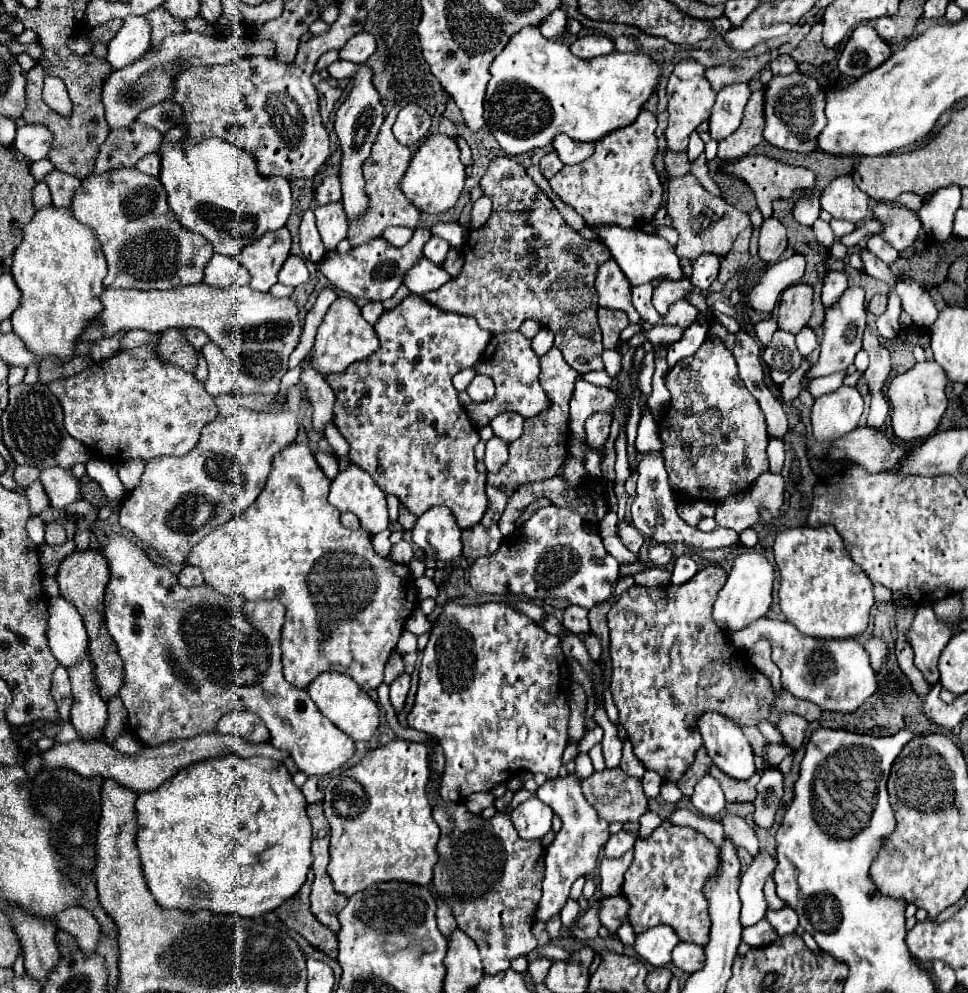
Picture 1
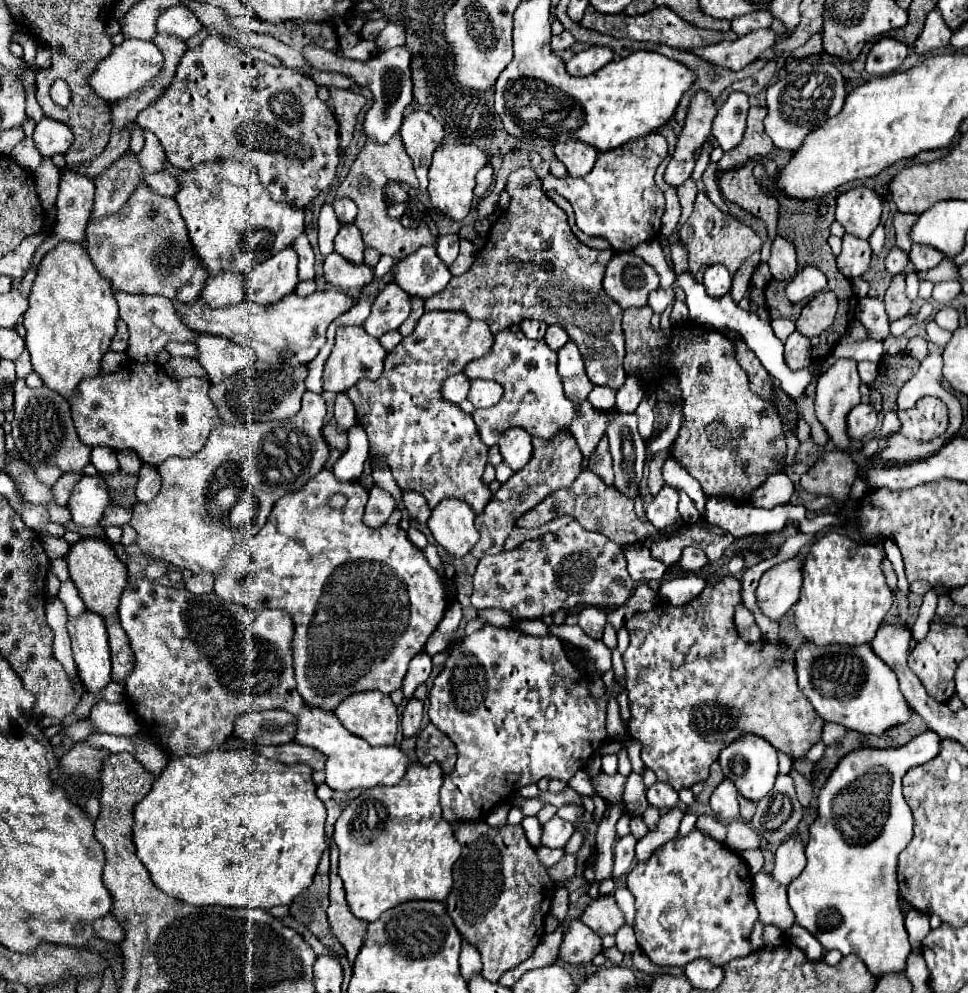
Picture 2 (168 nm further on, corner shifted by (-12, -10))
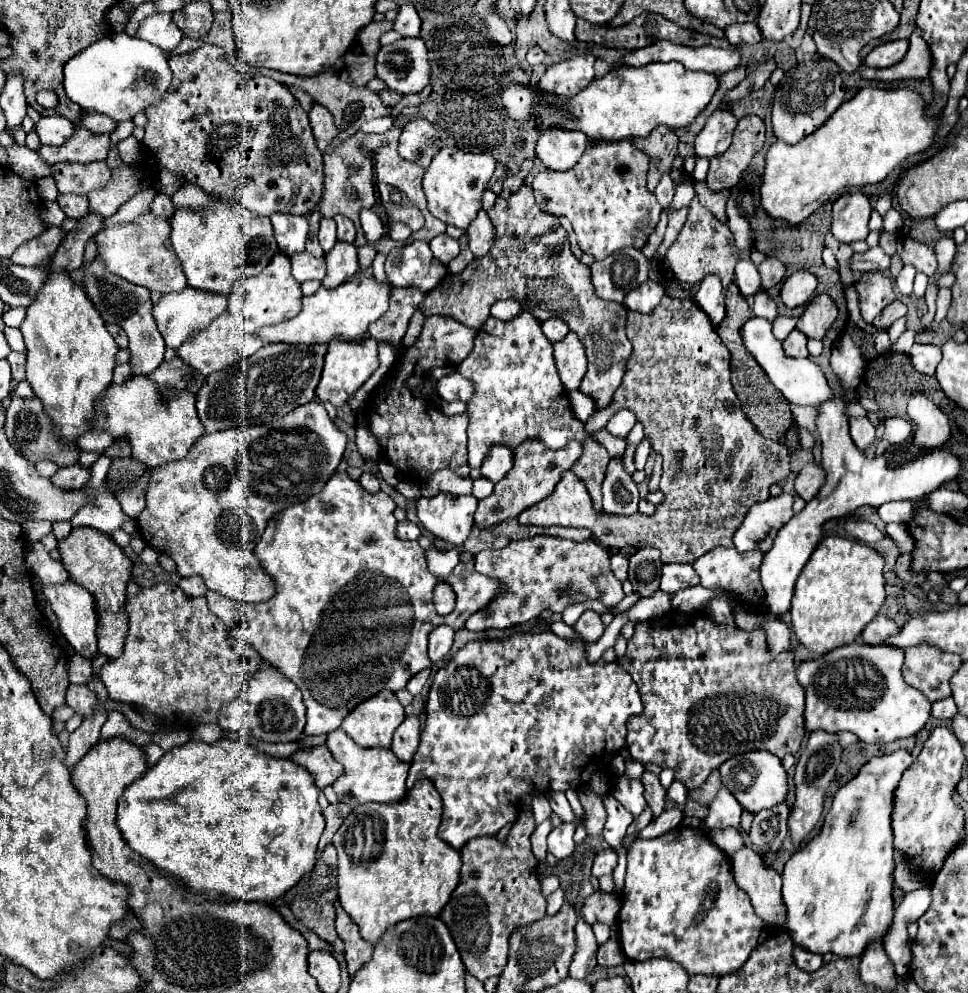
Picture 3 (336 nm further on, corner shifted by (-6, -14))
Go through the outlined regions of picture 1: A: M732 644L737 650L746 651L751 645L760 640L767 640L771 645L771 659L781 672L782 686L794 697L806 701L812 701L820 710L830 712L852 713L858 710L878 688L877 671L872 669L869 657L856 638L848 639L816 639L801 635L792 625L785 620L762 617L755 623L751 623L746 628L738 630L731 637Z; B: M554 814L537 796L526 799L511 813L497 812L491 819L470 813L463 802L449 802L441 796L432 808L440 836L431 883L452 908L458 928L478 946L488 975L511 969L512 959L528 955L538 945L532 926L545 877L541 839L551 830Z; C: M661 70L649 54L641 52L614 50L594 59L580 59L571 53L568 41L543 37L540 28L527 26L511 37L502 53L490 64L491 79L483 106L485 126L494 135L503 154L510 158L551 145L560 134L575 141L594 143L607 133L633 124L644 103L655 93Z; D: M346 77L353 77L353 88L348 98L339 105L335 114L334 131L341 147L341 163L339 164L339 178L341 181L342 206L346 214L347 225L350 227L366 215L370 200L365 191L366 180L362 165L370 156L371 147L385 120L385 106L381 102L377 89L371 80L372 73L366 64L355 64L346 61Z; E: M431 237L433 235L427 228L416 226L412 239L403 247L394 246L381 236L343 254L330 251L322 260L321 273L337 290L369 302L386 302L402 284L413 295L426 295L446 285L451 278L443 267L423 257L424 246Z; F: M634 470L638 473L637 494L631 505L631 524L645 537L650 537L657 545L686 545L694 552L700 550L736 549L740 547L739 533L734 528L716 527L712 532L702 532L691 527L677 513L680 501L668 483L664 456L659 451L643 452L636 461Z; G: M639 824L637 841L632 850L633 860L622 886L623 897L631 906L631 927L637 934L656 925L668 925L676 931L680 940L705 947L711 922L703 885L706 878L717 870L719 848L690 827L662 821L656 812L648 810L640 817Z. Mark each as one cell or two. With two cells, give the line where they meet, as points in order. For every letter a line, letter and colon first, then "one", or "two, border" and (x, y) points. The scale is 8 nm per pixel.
A: one
B: two, border (509, 814), (508, 816), (515, 831), (522, 838), (537, 838), (540, 840)
C: one
D: one
E: two, border (422, 255), (405, 273), (402, 278), (403, 283)
F: one
G: two, border (663, 821), (647, 837), (637, 839)

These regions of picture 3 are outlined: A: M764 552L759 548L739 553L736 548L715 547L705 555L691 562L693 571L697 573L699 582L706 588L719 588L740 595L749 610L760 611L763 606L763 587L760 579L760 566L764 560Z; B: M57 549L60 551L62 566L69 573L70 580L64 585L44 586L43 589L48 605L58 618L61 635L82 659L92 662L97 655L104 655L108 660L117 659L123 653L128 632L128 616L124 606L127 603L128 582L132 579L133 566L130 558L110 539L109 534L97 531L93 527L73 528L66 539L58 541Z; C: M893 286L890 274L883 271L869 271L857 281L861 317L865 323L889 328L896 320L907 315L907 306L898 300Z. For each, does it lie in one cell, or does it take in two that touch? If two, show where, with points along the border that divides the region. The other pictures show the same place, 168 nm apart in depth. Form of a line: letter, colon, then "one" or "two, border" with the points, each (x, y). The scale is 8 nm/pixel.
A: one
B: two, border (70, 580), (74, 580), (85, 589), (95, 602), (96, 650), (99, 654)
C: two, border (896, 297), (872, 320), (871, 324)

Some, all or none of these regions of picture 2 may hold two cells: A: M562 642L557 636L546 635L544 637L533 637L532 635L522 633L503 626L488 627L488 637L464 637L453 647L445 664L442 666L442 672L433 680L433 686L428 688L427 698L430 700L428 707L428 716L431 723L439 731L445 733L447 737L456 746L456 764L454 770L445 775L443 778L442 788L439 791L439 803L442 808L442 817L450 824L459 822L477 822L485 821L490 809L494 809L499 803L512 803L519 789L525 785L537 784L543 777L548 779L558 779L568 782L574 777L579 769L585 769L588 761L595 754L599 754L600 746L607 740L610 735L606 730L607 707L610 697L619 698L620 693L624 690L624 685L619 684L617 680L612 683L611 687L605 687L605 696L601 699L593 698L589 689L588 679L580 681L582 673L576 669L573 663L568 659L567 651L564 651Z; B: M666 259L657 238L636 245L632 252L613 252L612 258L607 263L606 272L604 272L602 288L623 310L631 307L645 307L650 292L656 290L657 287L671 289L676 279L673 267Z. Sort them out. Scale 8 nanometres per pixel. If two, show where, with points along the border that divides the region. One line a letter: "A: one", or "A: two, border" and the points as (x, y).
A: one
B: two, border (631, 252), (641, 256), (653, 268), (657, 273), (659, 286)

